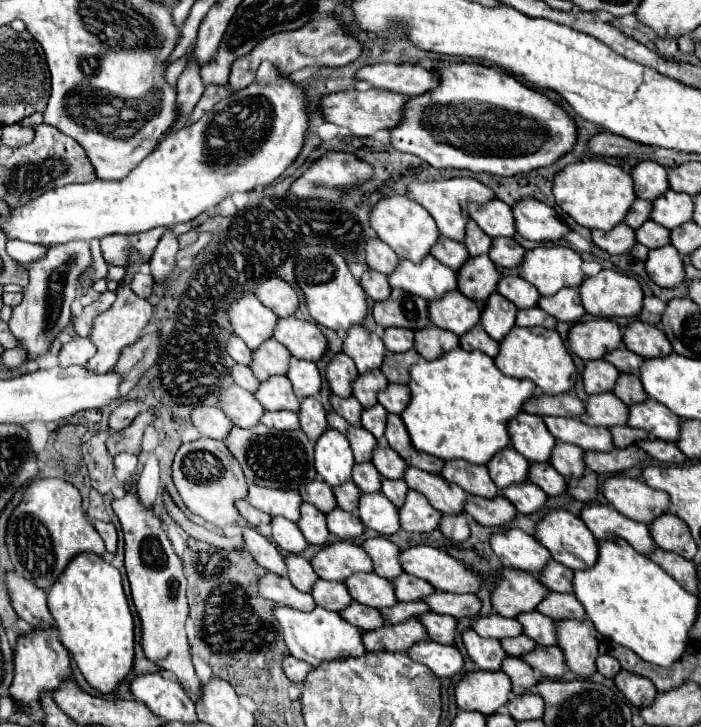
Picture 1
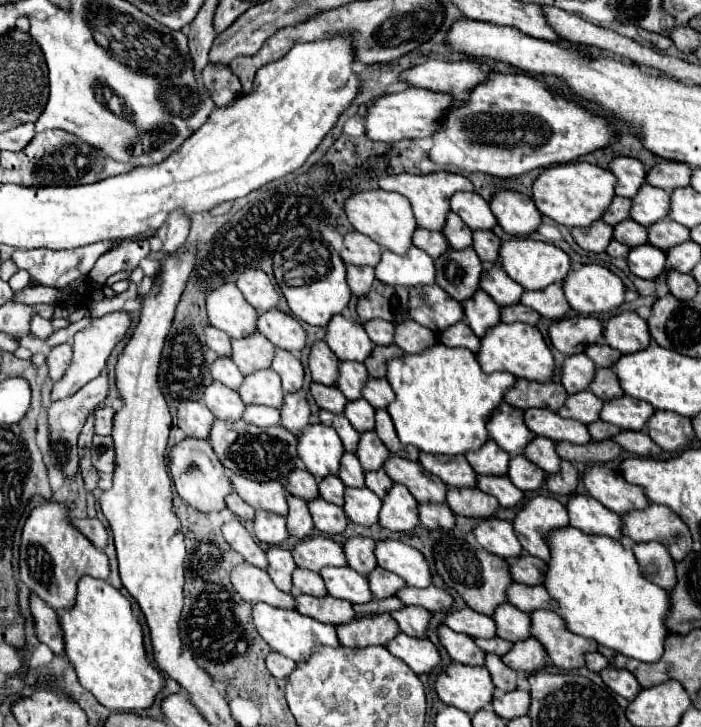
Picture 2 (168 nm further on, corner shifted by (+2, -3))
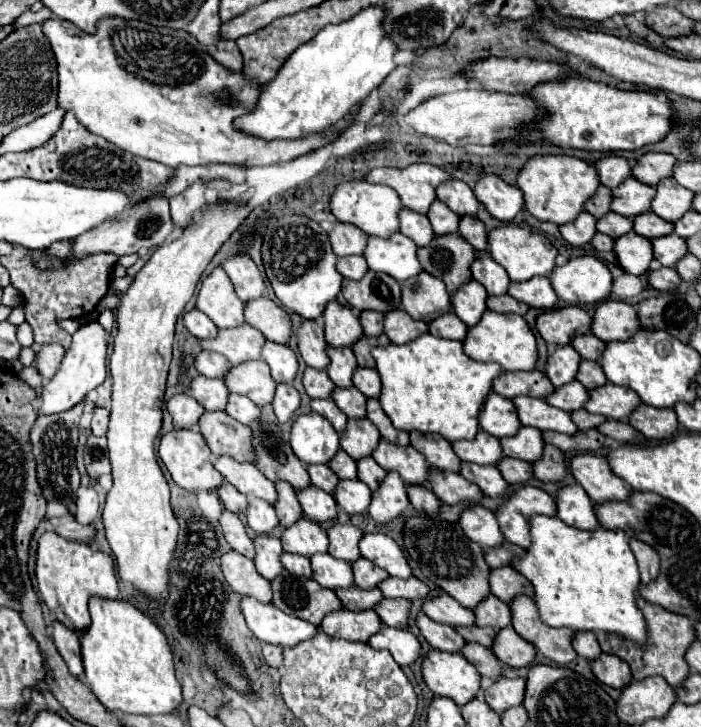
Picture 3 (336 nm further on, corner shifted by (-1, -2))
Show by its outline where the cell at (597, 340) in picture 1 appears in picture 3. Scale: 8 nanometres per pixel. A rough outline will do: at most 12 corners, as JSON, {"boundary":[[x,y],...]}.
{"boundary":[[579,306],[553,308],[537,318],[547,344],[565,346],[591,332]]}

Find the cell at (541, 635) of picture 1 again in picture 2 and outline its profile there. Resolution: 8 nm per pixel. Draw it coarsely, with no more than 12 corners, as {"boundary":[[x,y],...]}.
{"boundary":[[504,603],[494,611],[500,639],[530,635],[528,613]]}

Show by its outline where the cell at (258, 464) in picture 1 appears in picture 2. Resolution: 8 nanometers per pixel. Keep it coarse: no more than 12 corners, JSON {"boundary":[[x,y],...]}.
{"boundary":[[216,419],[208,441],[224,467],[254,481],[298,465],[284,427]]}

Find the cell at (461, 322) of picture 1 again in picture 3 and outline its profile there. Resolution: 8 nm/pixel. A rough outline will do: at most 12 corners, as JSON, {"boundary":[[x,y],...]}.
{"boundary":[[427,272],[401,284],[403,310],[431,322],[453,310],[445,284]]}

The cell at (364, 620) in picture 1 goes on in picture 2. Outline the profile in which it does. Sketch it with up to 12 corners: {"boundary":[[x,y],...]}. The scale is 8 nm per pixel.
{"boundary":[[294,593],[296,611],[338,625],[356,617],[350,603],[330,595]]}

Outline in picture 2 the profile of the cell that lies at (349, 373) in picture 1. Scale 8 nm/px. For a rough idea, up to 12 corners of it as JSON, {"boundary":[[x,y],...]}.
{"boundary":[[324,341],[310,347],[310,375],[336,385],[338,357]]}

